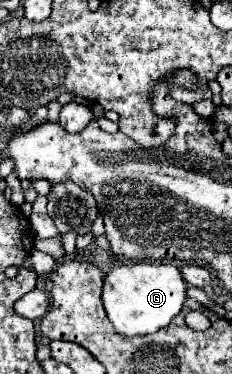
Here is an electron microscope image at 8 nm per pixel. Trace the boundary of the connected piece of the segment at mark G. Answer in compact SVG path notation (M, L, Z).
M132 262L116 266L106 274L102 300L114 330L126 338L132 338L166 328L172 318L180 314L186 302L186 290L188 284L182 280L182 274L176 266L156 262Z

